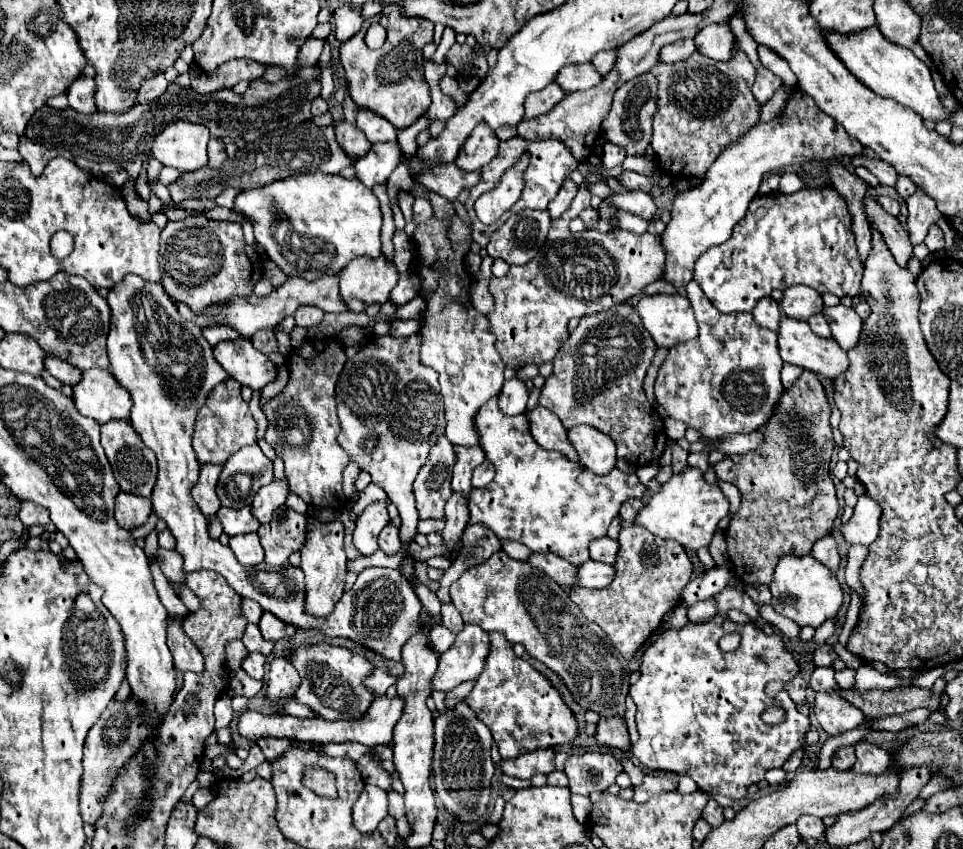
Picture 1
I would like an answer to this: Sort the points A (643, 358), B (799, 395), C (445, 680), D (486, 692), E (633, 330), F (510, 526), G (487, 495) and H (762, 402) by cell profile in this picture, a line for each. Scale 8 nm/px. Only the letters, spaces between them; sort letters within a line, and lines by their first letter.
A E
B
C
D
F G
H

